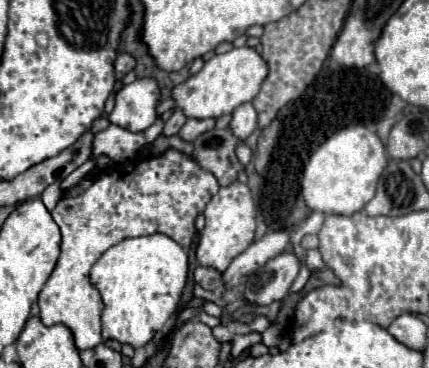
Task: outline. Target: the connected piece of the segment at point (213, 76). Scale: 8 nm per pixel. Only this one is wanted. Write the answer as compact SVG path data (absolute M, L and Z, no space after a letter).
M240 47L232 49L224 55L214 55L210 61L204 63L202 71L184 81L182 85L172 89L172 97L176 99L176 107L184 111L186 117L206 119L206 117L220 117L224 113L232 113L238 105L252 101L262 81L268 77L268 65L264 63L262 55L254 47Z

